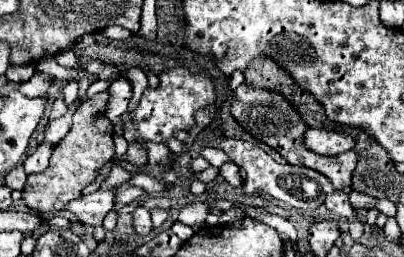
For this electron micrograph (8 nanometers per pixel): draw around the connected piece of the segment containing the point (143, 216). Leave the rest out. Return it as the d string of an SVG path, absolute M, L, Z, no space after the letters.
M135 207L133 211L133 225L135 225L135 231L139 235L147 235L151 231L151 215L145 207Z

